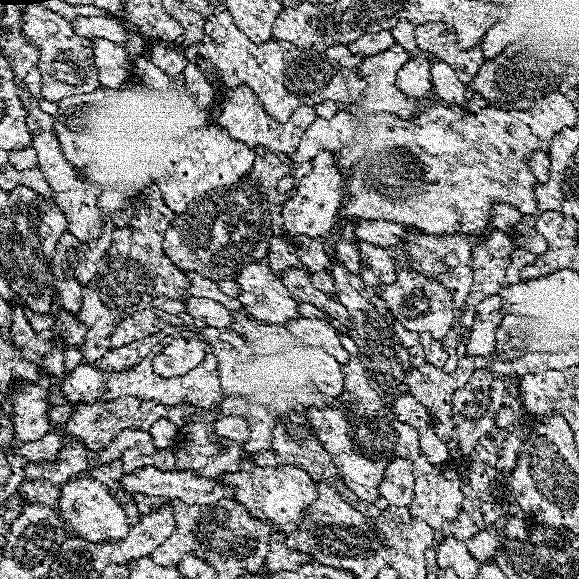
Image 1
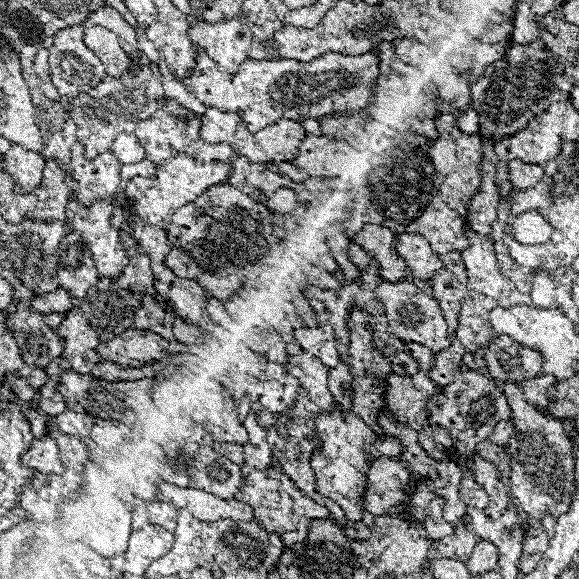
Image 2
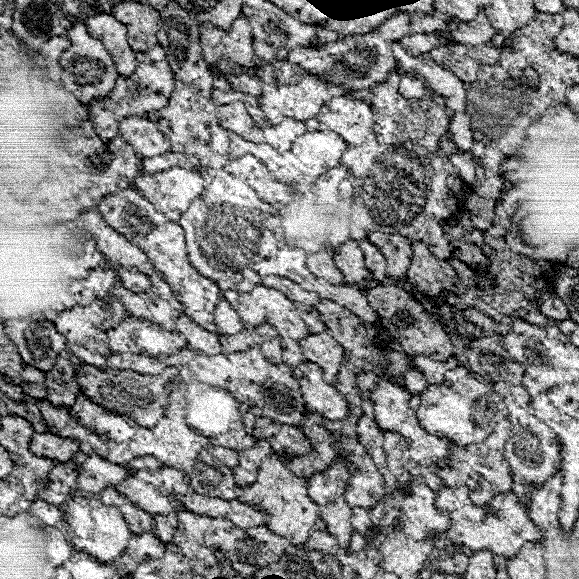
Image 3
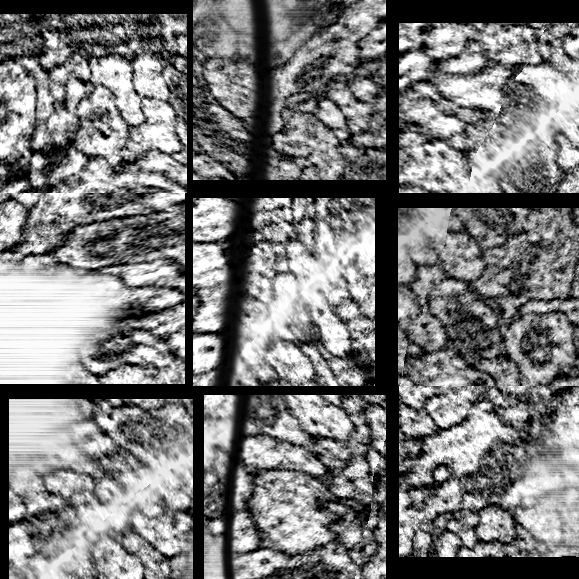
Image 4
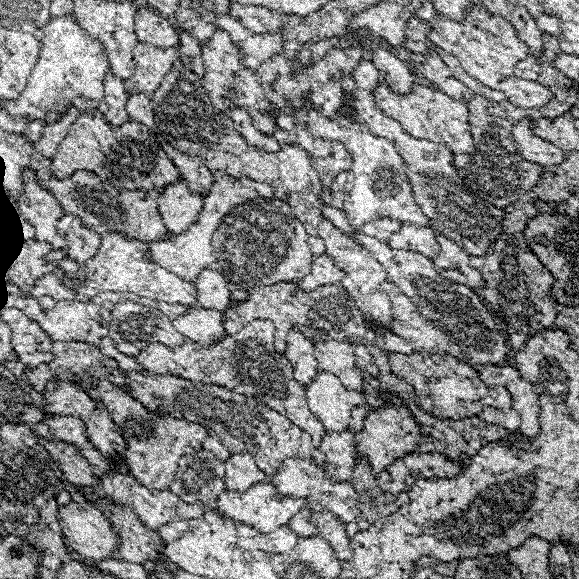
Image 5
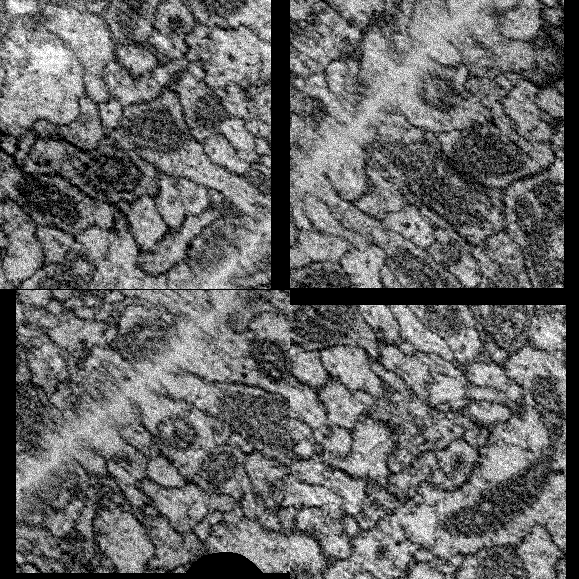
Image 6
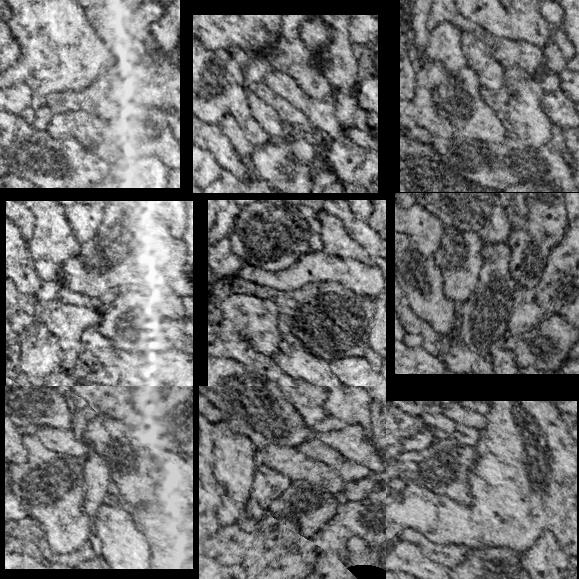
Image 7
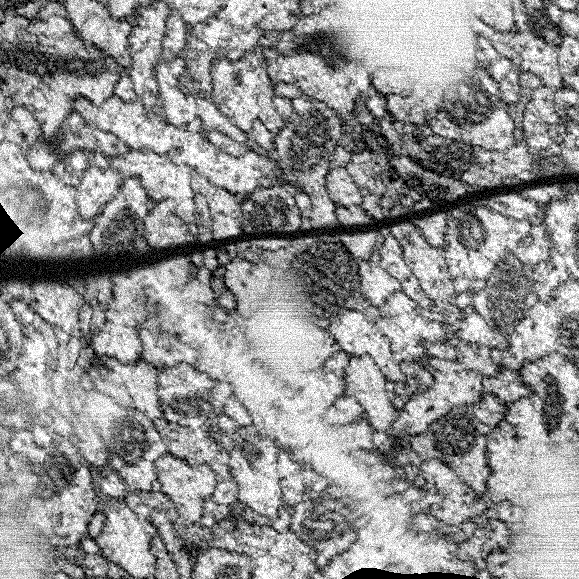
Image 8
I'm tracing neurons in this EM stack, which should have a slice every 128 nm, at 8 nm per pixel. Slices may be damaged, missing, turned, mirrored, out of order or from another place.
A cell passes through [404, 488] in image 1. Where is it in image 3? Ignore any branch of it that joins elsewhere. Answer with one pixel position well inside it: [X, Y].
[366, 489]

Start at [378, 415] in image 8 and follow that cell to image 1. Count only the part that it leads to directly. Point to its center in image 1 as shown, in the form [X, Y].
[324, 369]

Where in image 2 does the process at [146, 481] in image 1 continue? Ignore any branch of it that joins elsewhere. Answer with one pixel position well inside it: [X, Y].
[201, 504]

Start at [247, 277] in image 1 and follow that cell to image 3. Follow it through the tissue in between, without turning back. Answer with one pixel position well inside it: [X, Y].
[262, 304]

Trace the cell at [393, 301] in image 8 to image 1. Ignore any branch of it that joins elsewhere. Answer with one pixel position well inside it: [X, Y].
[474, 410]

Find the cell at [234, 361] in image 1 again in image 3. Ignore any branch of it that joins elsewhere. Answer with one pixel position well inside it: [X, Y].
[248, 375]

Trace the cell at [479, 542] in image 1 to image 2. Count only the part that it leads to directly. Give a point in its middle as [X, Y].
[485, 556]

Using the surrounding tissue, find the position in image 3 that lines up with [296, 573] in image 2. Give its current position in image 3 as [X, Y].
[291, 578]

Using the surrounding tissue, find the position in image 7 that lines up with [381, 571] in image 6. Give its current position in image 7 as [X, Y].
[370, 534]

